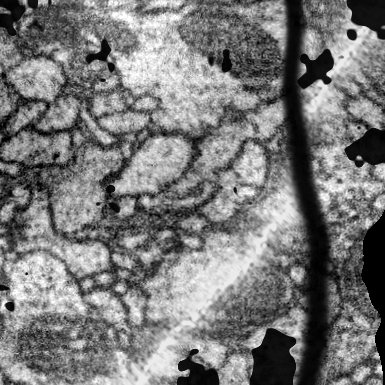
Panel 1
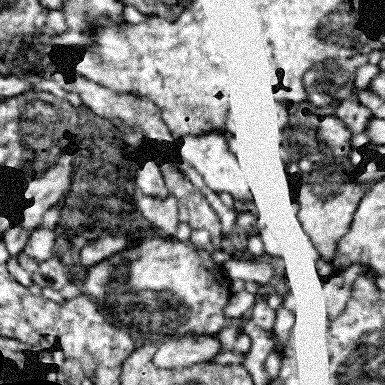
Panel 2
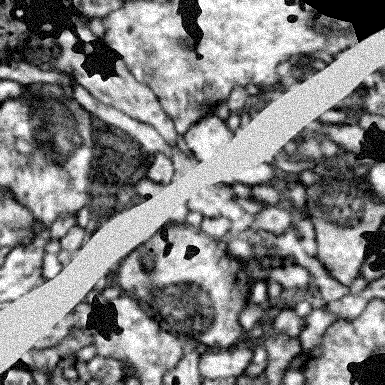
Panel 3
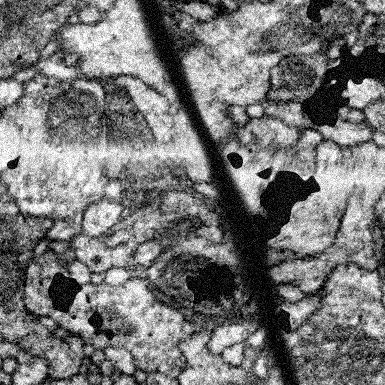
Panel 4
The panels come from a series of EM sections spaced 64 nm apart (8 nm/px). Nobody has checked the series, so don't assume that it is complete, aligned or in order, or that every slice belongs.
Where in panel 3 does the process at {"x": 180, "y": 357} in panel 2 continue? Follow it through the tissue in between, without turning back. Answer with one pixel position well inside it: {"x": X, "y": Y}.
{"x": 213, "y": 366}

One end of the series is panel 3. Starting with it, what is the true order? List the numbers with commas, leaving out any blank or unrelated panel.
3, 2, 4, 1

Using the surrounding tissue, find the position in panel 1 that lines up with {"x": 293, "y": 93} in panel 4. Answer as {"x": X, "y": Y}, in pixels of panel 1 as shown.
{"x": 89, "y": 83}

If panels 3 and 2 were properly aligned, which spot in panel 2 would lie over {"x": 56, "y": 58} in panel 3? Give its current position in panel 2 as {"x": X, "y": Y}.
{"x": 44, "y": 70}

